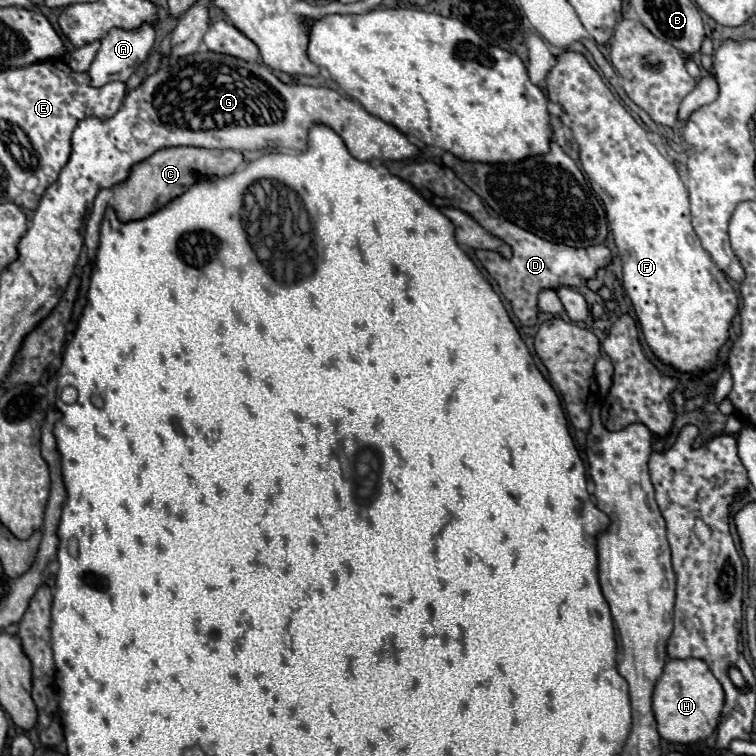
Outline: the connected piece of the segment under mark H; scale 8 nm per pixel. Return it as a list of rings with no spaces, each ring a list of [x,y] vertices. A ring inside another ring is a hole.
[[[668,659],[660,675],[654,695],[652,711],[658,723],[658,733],[670,743],[698,743],[712,735],[724,705],[724,689],[712,675],[704,659]]]

